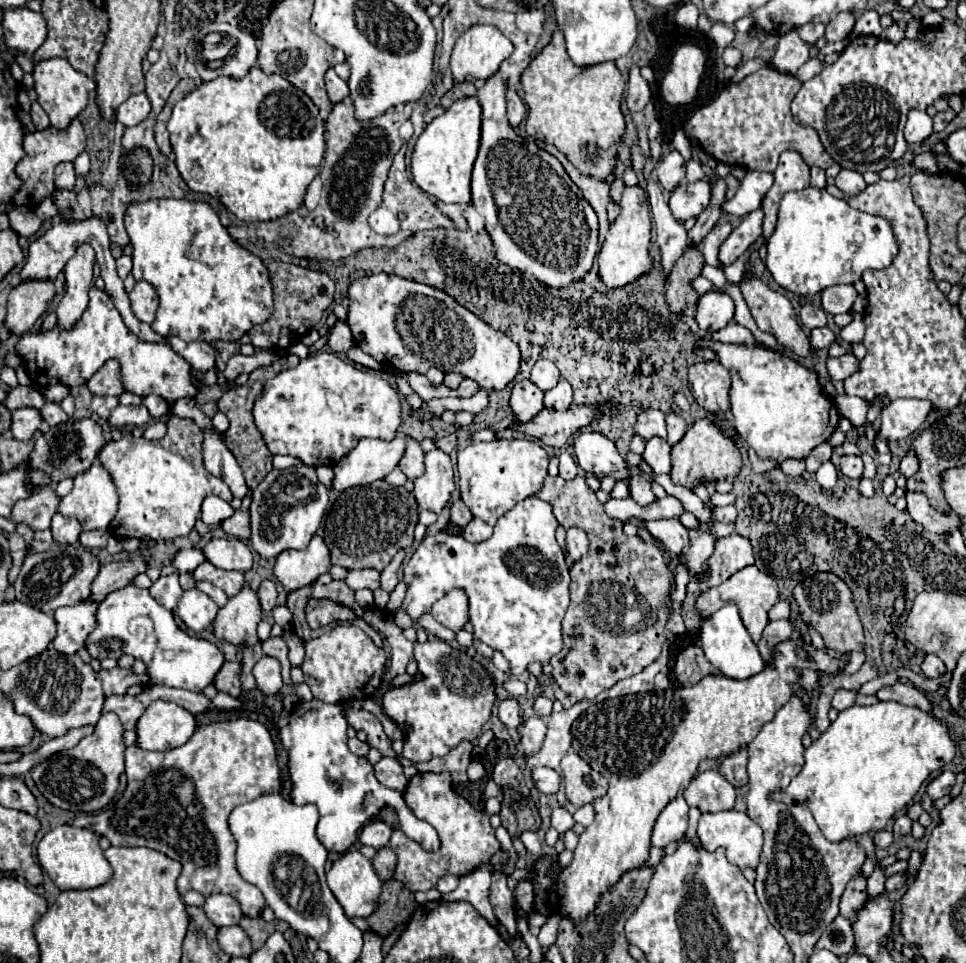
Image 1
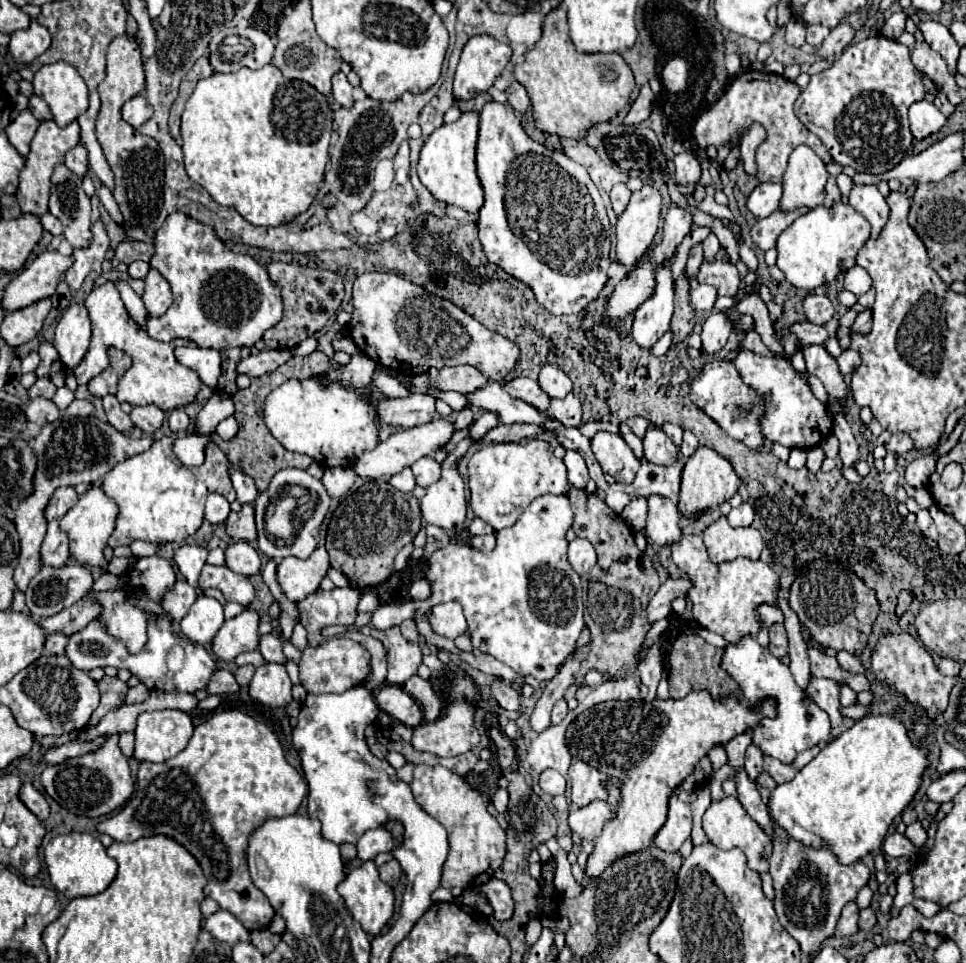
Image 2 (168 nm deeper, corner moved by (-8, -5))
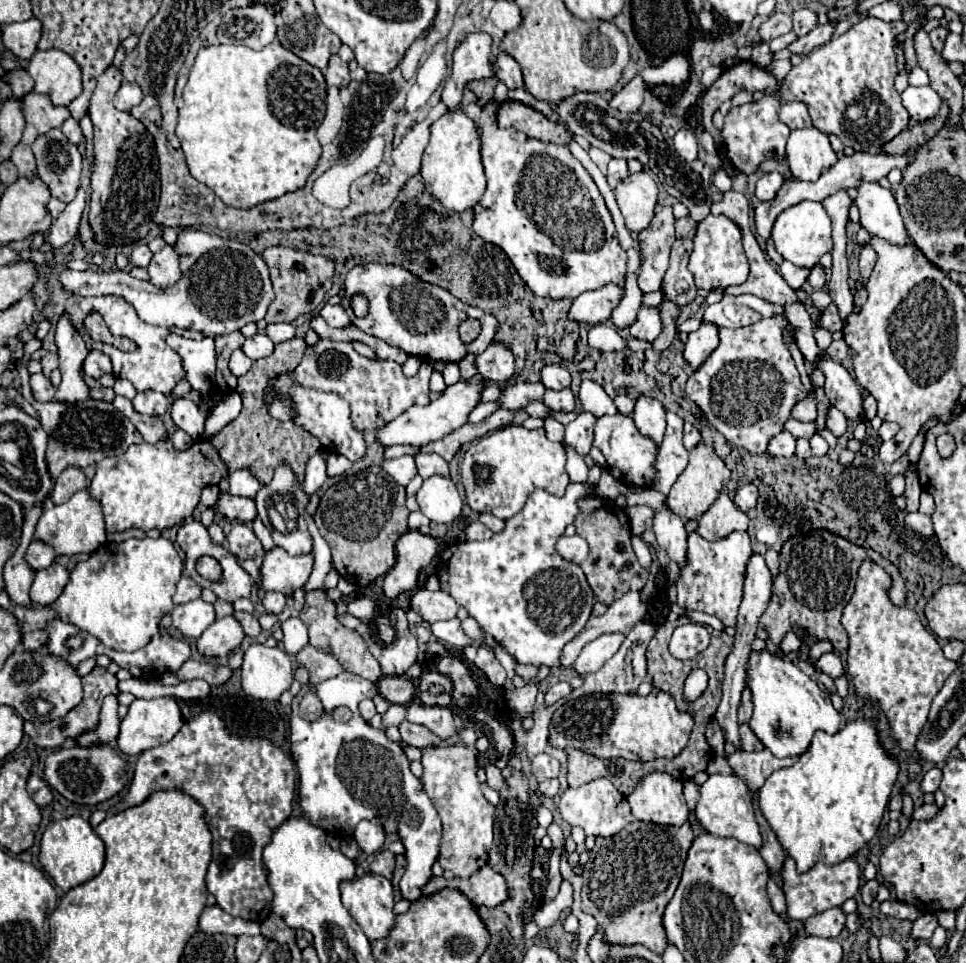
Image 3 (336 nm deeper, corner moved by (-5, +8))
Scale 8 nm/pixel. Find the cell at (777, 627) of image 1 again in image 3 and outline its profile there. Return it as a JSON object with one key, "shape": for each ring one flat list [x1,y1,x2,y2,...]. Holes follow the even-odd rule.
{"shape":[[811,530,811,534,795,534,785,540,781,548,797,548,797,596,793,596,793,584,789,584,789,576,785,572,779,572,773,580,773,596,759,618,759,628,763,628,769,638,765,640,767,652,773,656,781,656,781,642,787,632,795,628,803,628,805,634,817,638,817,640,829,640,835,650,845,650,849,644,847,632,841,626,841,612,845,598,849,600,857,582,857,568,861,566,863,560,871,558,877,560,891,576,893,576,893,588,889,590,895,598,895,604,901,606,907,598,907,588,903,578,899,576,899,570,885,560,881,554,855,546,849,540,829,532,829,530]]}

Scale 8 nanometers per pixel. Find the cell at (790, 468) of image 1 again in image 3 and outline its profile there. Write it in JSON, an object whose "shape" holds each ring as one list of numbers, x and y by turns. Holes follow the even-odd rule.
{"shape":[[783,430,769,440,767,452,771,456,793,456,795,454,795,438]]}

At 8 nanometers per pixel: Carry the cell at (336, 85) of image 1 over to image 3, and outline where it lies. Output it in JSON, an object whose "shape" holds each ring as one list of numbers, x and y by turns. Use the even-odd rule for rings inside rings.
{"shape":[[337,54,331,56,327,72,325,72,325,80,329,86,337,86,337,88,345,88,349,84,349,68,347,62,343,62]]}

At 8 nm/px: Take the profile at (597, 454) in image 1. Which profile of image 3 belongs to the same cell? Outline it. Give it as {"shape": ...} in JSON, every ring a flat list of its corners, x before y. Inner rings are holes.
{"shape":[[613,414,613,416,601,416,595,422,595,440,593,446,597,446,603,456,607,470,621,480,627,486,637,486,637,488,651,488,651,482,655,478,655,458,659,452,659,446,649,438,643,436,631,416,625,414]]}

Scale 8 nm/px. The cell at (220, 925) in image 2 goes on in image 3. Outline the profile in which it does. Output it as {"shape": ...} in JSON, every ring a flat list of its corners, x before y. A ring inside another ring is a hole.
{"shape":[[207,906,201,914,199,930,205,934,233,934,233,936,249,934,249,936,255,936,255,934,259,934,259,924,235,918,235,916,227,914,225,910,221,910,219,906]]}

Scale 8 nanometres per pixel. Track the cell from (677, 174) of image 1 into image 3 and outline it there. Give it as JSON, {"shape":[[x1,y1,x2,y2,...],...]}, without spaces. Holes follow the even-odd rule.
{"shape":[[685,128,677,130,673,142,675,142,675,152,677,152,683,160,695,160,695,158,697,158,699,146,697,146,697,140,695,140,695,136,693,136,691,130,685,130]]}

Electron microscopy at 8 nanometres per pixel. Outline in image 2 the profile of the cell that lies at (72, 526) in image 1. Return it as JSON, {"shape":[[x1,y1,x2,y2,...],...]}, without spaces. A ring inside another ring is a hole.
{"shape":[[58,521,48,523,48,531,46,531,46,537,42,541,40,555,42,555,42,565,60,567,60,565,64,565,68,561,70,543,68,543,66,531,60,529]]}

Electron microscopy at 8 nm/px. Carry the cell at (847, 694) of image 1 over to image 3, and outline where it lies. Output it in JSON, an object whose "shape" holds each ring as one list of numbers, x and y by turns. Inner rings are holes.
{"shape":[[827,652,823,654,819,660,817,660,817,668,825,674,829,674,831,678,837,678,837,676,843,676,845,670,843,670,843,664,841,664,841,658,835,654,835,652]]}

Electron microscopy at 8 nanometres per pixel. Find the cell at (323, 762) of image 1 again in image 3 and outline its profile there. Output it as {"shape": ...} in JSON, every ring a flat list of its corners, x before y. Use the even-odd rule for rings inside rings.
{"shape":[[297,668,295,678,303,688,291,704,293,714,289,742,291,756,299,772,299,806,303,816,327,834,351,836,353,828,361,820,395,812,399,822,397,833,407,850,407,870,399,882,401,894,409,902,417,900,421,896,421,888,431,878,431,866,439,856,441,820,423,790,421,780,411,774,409,760,401,744,391,742,385,736,385,730,373,728,359,714,359,700,373,698,377,694,377,684,351,672,341,672,335,678,311,684,307,668],[307,692,315,692,325,706,325,714,315,722,307,722,297,714,299,702],[337,706,347,706,353,712,349,722,337,724,333,720,331,710]]}

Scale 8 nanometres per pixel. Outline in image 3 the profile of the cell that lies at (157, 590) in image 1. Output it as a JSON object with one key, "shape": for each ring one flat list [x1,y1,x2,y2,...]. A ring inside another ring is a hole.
{"shape":[[183,576,177,584,177,592,173,596,173,604,185,604,185,602,191,602,191,600,197,600,201,596,201,588,189,580,189,576]]}

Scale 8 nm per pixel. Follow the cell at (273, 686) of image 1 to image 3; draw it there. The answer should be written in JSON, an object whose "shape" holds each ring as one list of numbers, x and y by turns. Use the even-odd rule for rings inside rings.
{"shape":[[251,644,243,652,241,686,245,694,261,700,279,700,293,682,293,666,281,648]]}

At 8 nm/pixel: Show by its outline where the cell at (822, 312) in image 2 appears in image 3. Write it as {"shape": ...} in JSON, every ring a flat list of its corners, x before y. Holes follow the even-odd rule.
{"shape":[[815,264,811,268,811,274,809,274,809,284,813,290,821,290,825,288,825,268,821,264]]}

